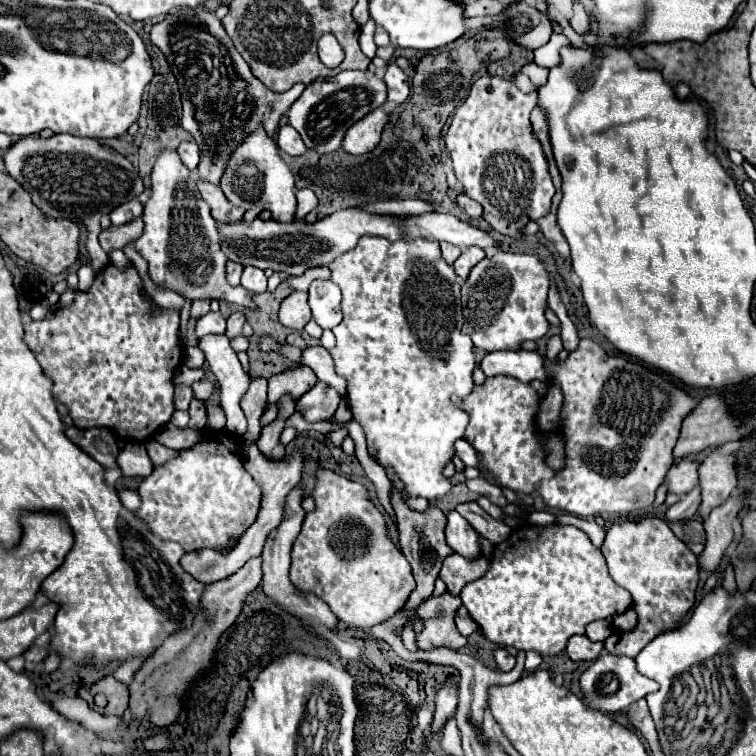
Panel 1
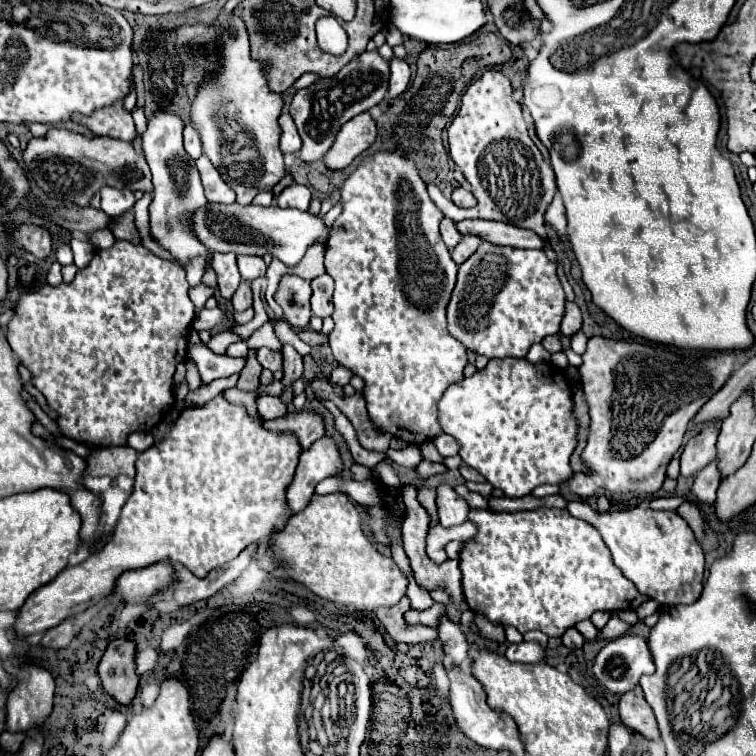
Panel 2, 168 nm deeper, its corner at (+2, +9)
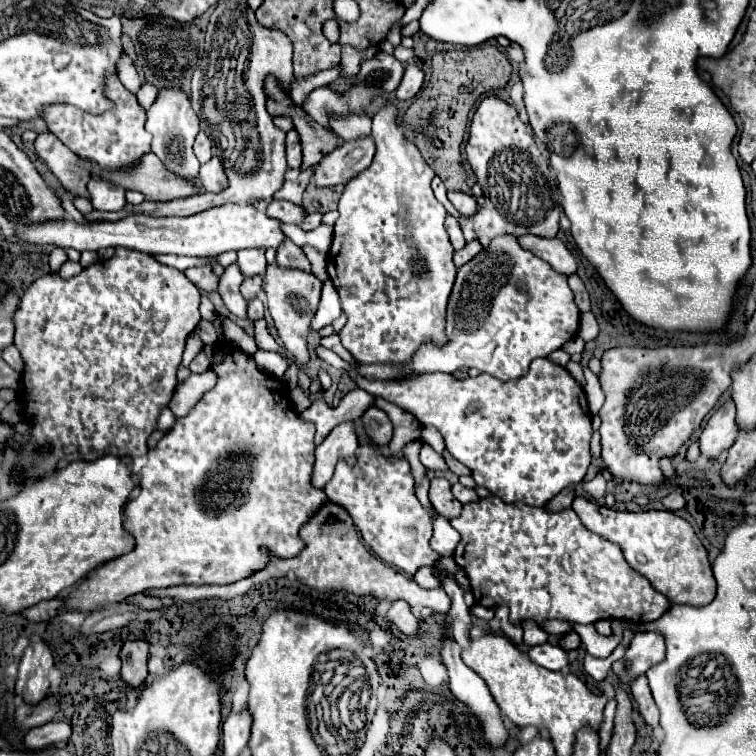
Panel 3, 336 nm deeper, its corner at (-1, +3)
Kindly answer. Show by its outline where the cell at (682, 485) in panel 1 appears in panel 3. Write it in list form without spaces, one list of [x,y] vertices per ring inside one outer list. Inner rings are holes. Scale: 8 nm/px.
[[[727,400],[719,410],[713,412],[713,416],[707,420],[699,444],[701,444],[701,454],[707,458],[715,460],[723,452],[727,452],[735,438],[739,434],[737,426],[737,416],[735,416],[735,402]]]

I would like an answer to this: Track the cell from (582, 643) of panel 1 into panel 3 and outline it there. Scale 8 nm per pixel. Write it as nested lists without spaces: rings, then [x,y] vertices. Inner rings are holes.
[[[567,632],[565,636],[561,636],[561,640],[559,640],[559,646],[563,648],[563,650],[575,650],[575,648],[579,648],[579,644],[581,644],[581,640],[579,640],[579,636],[575,634],[575,632]]]

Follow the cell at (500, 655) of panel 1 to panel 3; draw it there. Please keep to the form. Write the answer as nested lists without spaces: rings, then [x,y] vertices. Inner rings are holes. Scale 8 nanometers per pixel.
[[[541,644],[541,646],[533,646],[529,650],[529,658],[549,670],[563,670],[569,664],[567,652],[559,646],[551,646],[551,644]]]

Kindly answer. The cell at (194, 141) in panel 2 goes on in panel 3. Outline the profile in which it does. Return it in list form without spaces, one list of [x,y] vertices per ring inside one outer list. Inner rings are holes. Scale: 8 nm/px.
[[[199,132],[197,134],[197,140],[195,140],[195,146],[193,146],[193,150],[195,150],[195,156],[199,158],[199,162],[201,164],[205,164],[207,160],[211,160],[211,140],[205,136],[205,132]]]

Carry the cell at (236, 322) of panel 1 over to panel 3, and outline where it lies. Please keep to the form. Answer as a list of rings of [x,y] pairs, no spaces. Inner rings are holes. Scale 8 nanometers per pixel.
[[[249,276],[249,278],[245,278],[243,284],[241,284],[241,294],[245,296],[245,300],[253,300],[257,296],[257,292],[261,290],[261,284],[263,284],[261,276]]]

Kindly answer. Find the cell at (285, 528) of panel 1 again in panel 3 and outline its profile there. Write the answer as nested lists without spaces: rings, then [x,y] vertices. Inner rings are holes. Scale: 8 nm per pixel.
[[[343,422],[331,430],[331,434],[323,440],[323,444],[315,450],[315,470],[313,470],[313,486],[323,488],[335,470],[337,460],[345,458],[349,462],[355,462],[355,450],[357,450],[357,432],[353,422]]]

